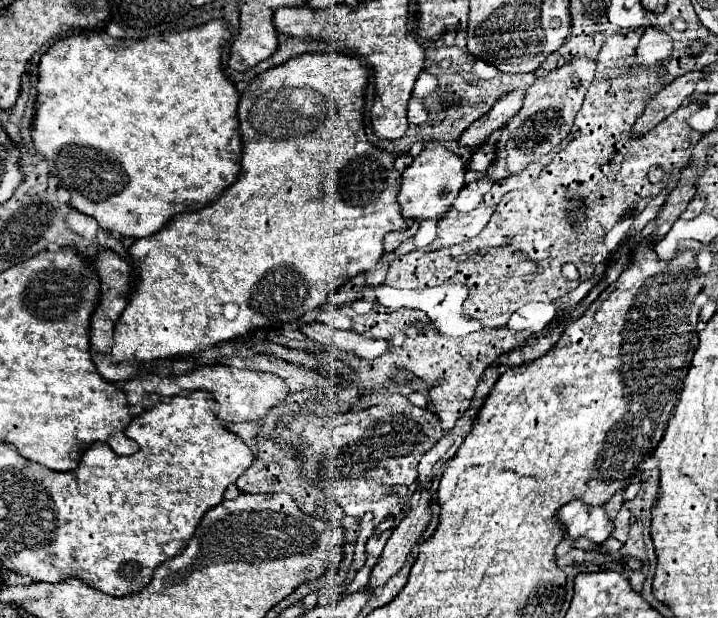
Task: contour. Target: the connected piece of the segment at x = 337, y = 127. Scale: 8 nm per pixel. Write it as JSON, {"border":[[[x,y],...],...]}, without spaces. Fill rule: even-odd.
{"border":[[[304,53],[300,57],[288,59],[288,63],[282,63],[280,67],[268,69],[266,73],[252,79],[248,89],[242,95],[240,107],[238,107],[238,119],[242,129],[242,171],[238,181],[224,191],[224,195],[214,201],[212,205],[194,211],[176,215],[162,231],[136,239],[130,247],[130,257],[140,261],[138,271],[138,287],[132,289],[128,307],[124,309],[122,317],[118,319],[114,327],[114,347],[110,355],[114,363],[120,361],[138,361],[138,363],[152,363],[154,359],[170,359],[178,355],[194,355],[204,351],[206,347],[214,347],[222,341],[232,341],[240,335],[258,331],[258,329],[270,329],[282,323],[298,321],[306,311],[320,309],[332,291],[342,287],[348,279],[352,279],[358,273],[370,271],[378,259],[384,253],[384,235],[390,231],[404,231],[408,229],[400,203],[396,201],[396,195],[400,191],[400,173],[394,167],[394,155],[386,149],[374,147],[364,131],[364,95],[368,87],[368,69],[366,65],[352,55],[344,53]]]}

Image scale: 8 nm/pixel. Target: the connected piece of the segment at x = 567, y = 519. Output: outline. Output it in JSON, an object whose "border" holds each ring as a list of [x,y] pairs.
{"border":[[[572,501],[558,511],[558,519],[566,525],[566,537],[572,541],[588,537],[594,543],[602,543],[614,531],[614,521],[604,507],[588,507],[582,501]]]}

